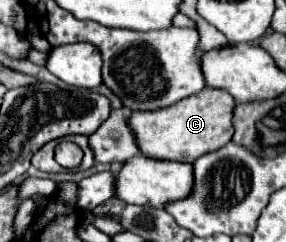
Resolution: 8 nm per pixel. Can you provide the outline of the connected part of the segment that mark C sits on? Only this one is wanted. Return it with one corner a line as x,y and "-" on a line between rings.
205,87
203,91
199,91
197,95
191,95
187,99
181,99
177,103
173,103
171,107
165,109
157,109
157,111
135,111
133,119
129,119
129,123
133,123
133,131
137,131
137,143
141,143
141,151
145,151
145,155
157,155
157,159
177,159
183,163
193,163
197,157
221,149
223,145
227,145
233,137
233,109
235,109
237,101
233,95
229,95
223,89
213,89
213,87

